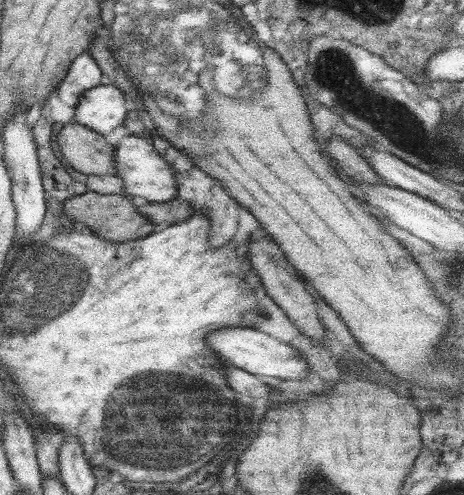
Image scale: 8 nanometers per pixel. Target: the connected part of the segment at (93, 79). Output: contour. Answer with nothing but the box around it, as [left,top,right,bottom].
[55,50,102,107]

